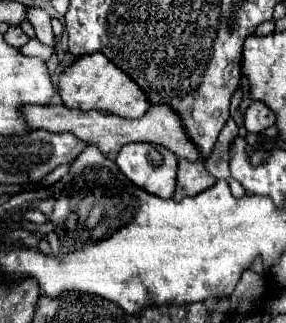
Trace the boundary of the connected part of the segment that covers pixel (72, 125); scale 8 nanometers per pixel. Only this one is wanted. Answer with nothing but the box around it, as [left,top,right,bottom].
[23,104,203,162]

